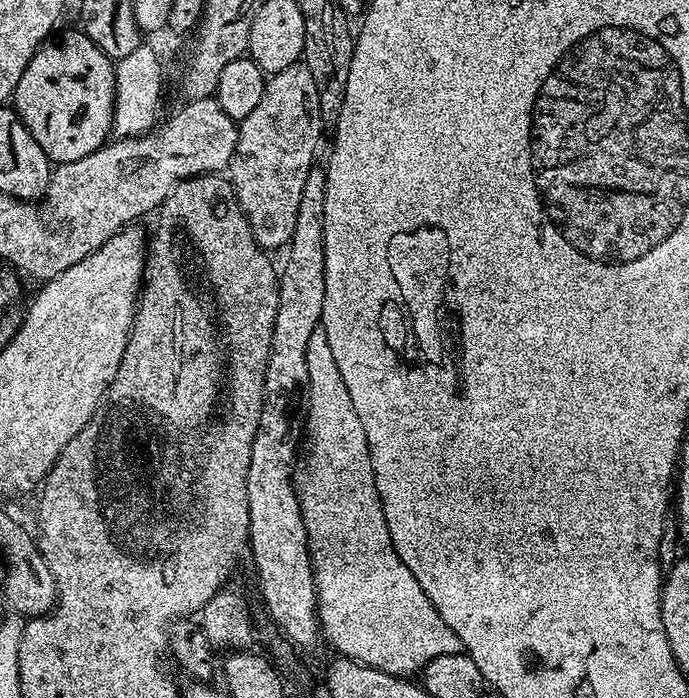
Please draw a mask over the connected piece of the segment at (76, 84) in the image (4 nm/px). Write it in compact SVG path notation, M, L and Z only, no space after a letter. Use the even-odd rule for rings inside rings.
M84 31L64 32L44 41L30 58L14 93L14 109L26 130L34 134L34 142L42 146L53 165L78 162L86 154L94 154L113 135L112 119L116 101L116 66L112 58L91 41Z

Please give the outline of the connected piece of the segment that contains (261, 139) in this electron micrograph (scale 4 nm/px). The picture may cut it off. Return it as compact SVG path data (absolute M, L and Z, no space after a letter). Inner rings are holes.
M302 62L271 73L264 81L262 102L258 102L258 106L254 106L254 110L250 110L250 114L239 121L238 127L238 145L235 146L234 158L228 167L229 181L261 248L283 249L293 236L302 189L309 170L316 162L314 156L320 142L320 128L325 127L318 110L318 86L314 86L314 74L310 74L310 70Z

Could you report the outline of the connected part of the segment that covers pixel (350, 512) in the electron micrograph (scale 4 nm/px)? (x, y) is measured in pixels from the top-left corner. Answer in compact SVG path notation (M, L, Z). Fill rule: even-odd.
M334 370L327 371L309 371L306 443L294 468L296 498L308 535L308 552L312 556L316 619L320 622L320 635L323 643L328 643L336 651L337 657L357 660L360 664L377 668L391 676L412 678L441 654L461 651L460 639L454 630L450 630L450 626L446 626L446 622L442 622L438 610L434 610L430 598L426 598L422 586L418 586L418 578L406 570L406 562L398 558L398 550L394 550L394 542L390 542L386 514L382 514L382 502L374 482L366 430L362 430L362 422L358 414L354 414L354 402L350 402L342 374Z

